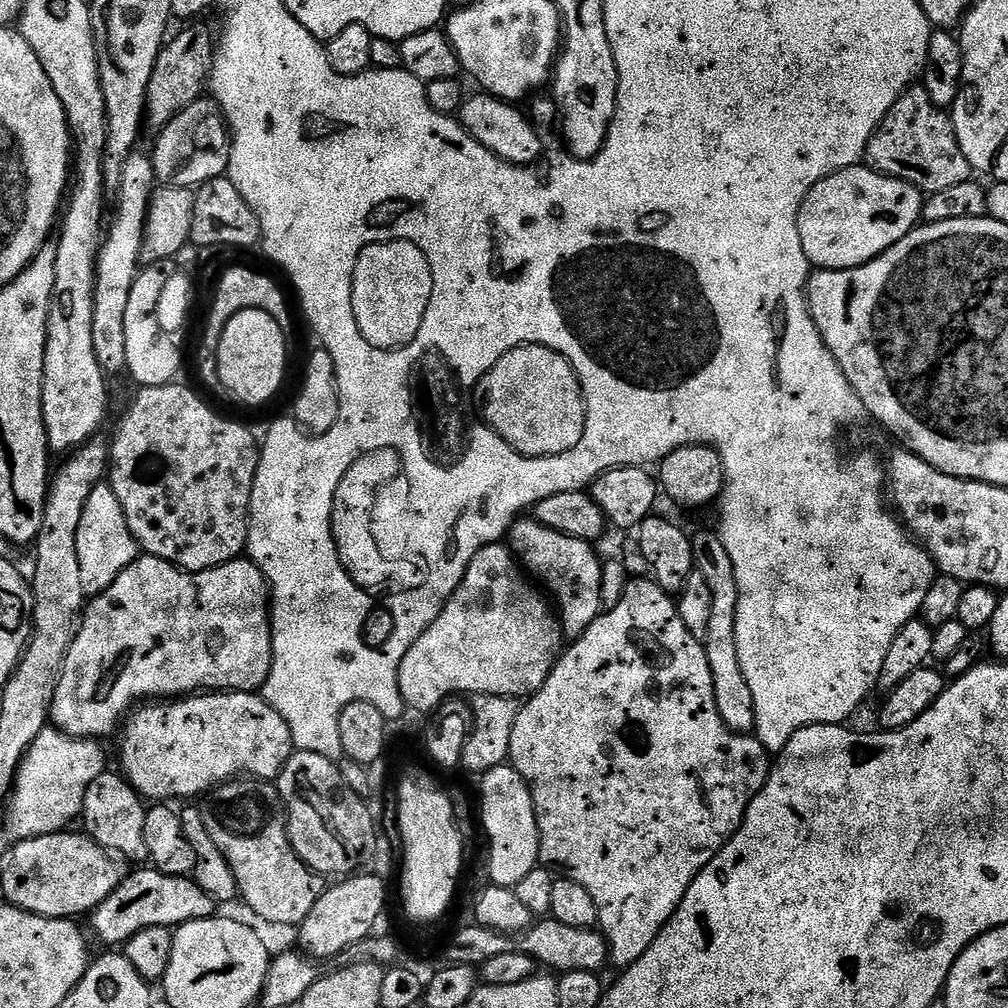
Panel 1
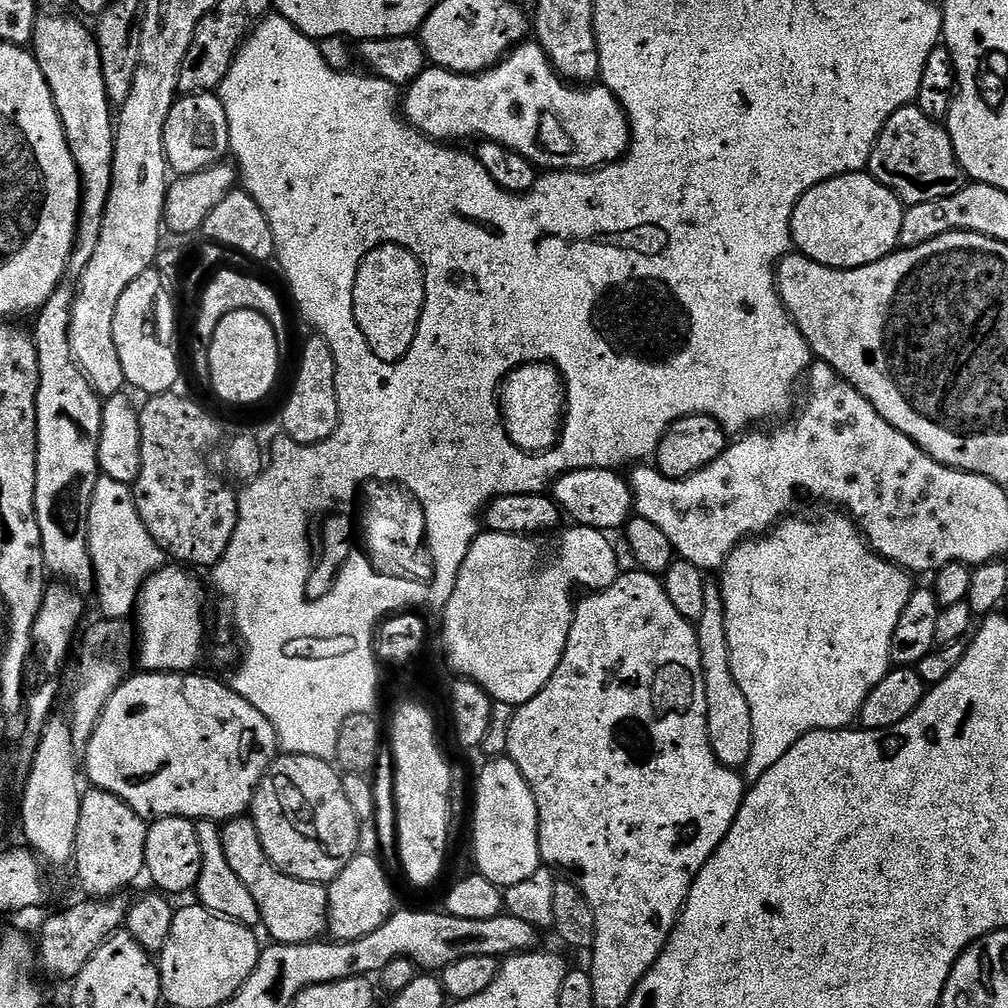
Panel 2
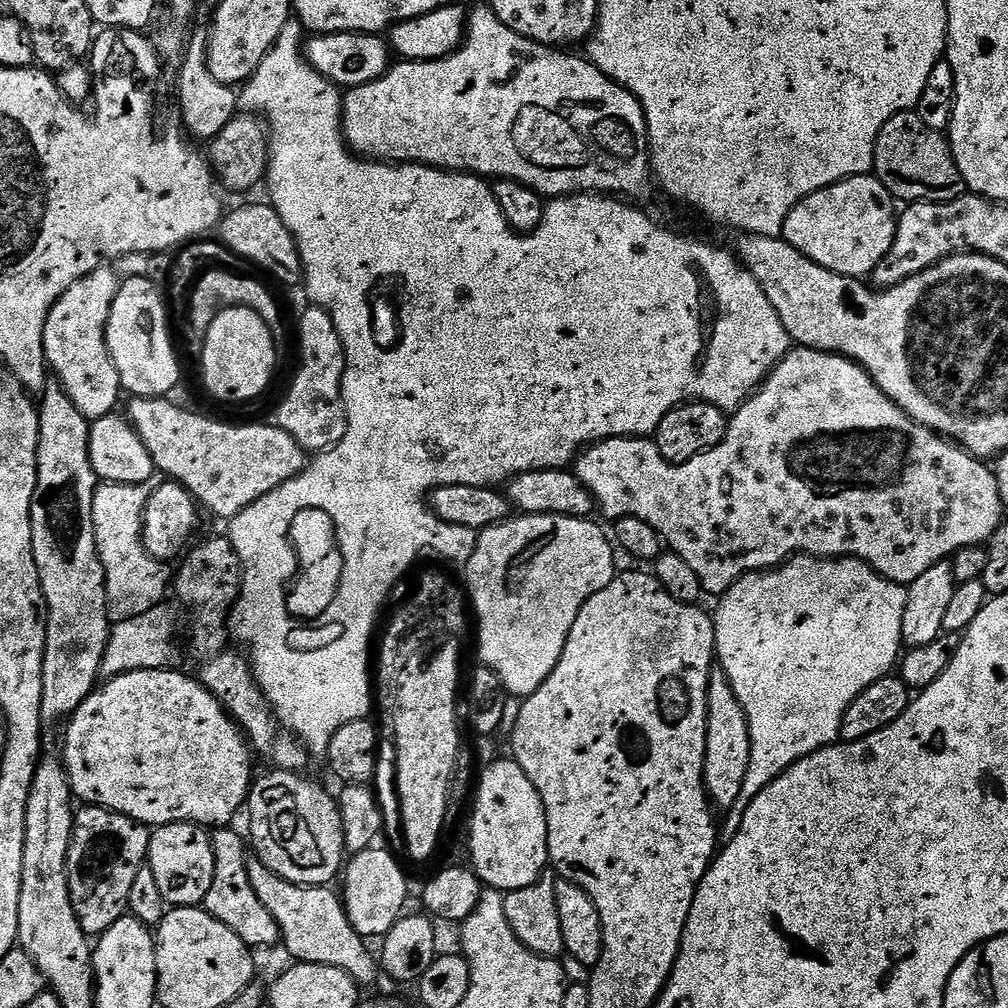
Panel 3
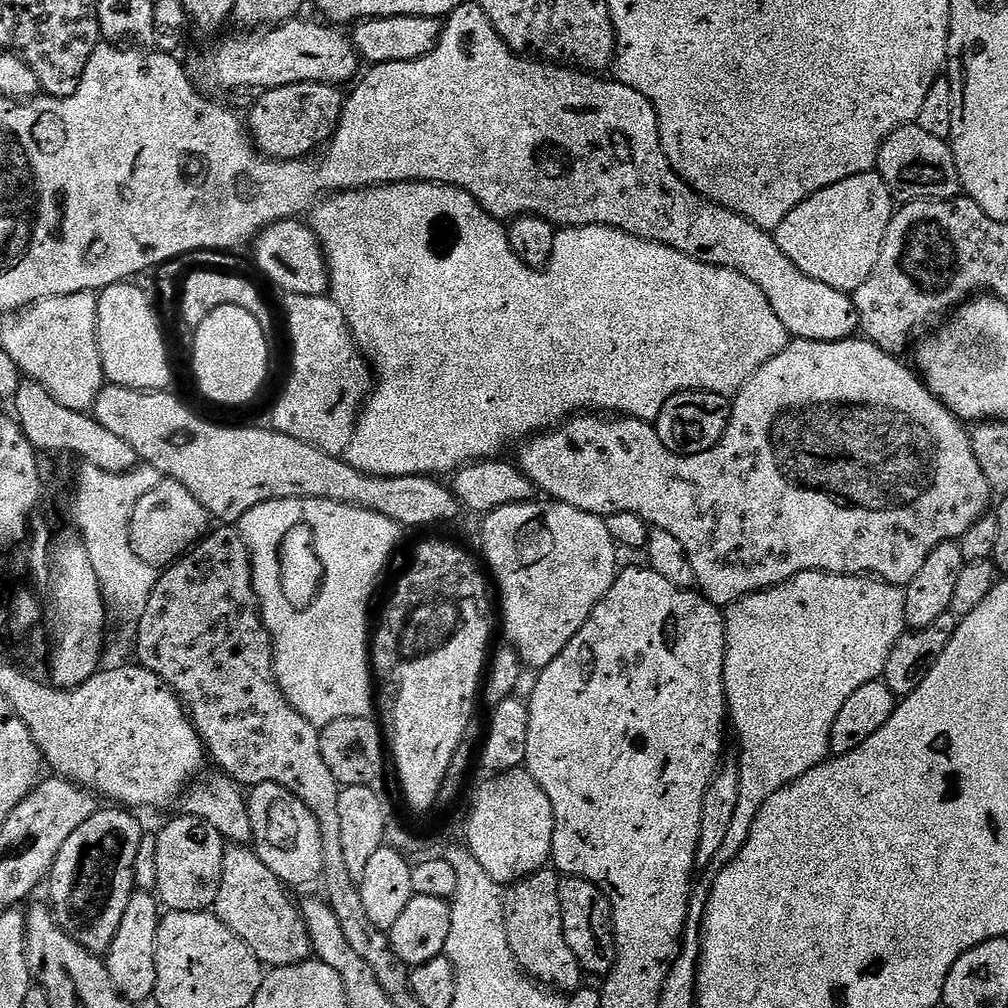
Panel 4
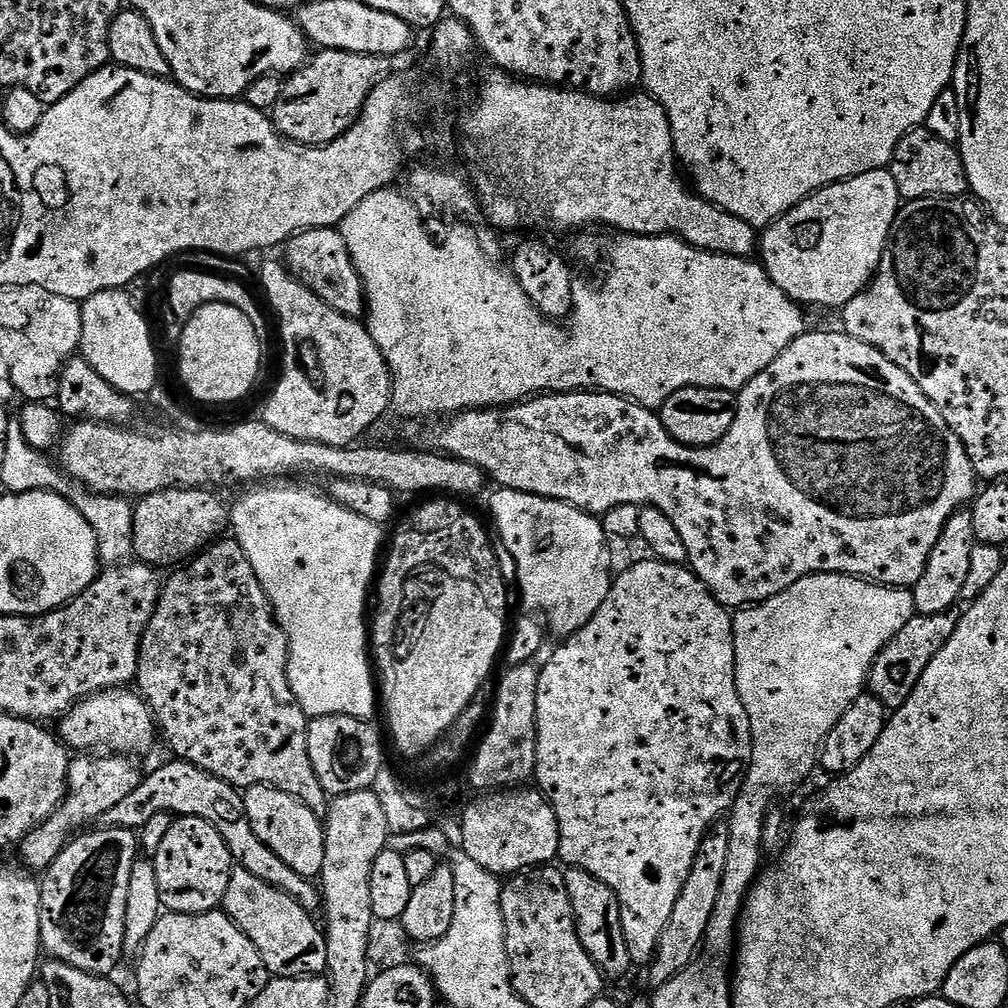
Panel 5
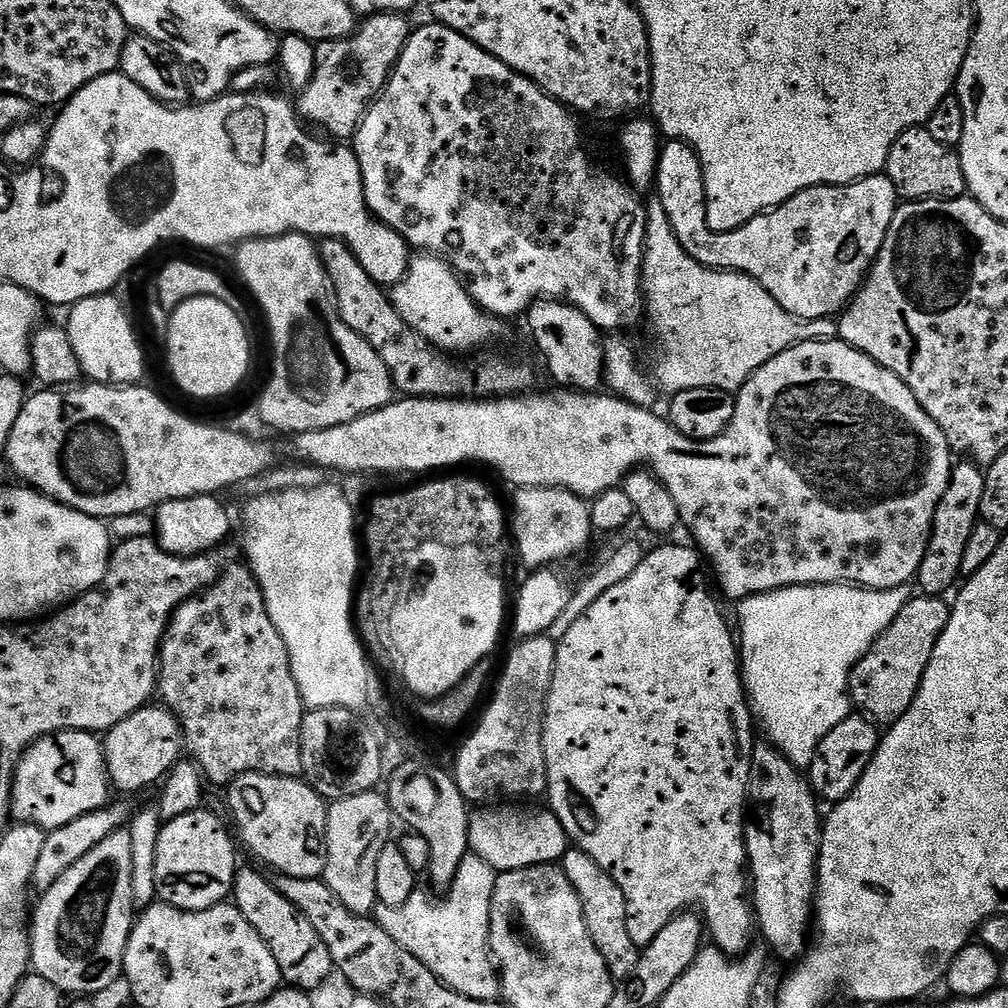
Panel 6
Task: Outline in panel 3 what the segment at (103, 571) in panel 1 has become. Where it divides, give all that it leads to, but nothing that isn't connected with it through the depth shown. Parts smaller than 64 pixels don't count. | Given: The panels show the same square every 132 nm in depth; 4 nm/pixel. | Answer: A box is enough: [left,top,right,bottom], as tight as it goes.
[94,479,174,621]

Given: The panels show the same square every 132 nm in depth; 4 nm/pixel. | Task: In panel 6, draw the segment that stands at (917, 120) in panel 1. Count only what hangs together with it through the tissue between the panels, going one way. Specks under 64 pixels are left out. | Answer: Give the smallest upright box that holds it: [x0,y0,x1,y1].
[886,126,968,202]

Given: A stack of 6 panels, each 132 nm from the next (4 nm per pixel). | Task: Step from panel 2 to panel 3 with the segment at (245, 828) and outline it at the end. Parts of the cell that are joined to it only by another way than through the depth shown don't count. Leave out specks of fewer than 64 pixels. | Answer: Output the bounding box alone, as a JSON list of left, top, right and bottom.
[248,858,378,986]

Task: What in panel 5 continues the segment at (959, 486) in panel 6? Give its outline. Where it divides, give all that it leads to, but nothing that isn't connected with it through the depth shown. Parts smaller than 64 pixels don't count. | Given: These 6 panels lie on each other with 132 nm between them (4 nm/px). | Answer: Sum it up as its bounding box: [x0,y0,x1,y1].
[910,511,976,615]

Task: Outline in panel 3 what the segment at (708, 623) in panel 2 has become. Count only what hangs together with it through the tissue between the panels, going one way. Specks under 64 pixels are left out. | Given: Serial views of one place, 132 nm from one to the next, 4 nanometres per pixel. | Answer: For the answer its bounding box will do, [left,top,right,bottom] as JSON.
[704,670,750,810]

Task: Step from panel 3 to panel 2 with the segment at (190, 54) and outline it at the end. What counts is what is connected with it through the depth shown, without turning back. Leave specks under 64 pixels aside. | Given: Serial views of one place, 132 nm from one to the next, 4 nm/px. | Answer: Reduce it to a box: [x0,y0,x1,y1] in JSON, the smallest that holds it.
[164,92,230,177]

